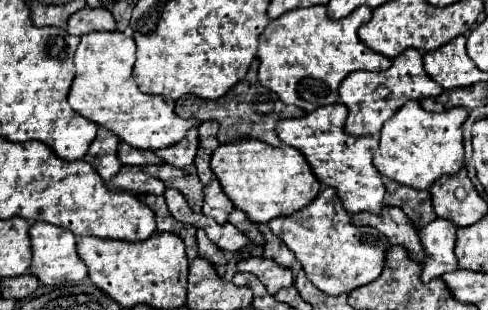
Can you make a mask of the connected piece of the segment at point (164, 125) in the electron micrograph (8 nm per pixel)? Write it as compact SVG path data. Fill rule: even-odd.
M95 31L81 37L75 53L75 79L69 91L69 105L93 123L113 131L127 145L141 151L157 151L175 145L185 133L197 127L195 119L181 119L175 115L175 101L171 97L145 95L133 81L135 41L119 31Z

